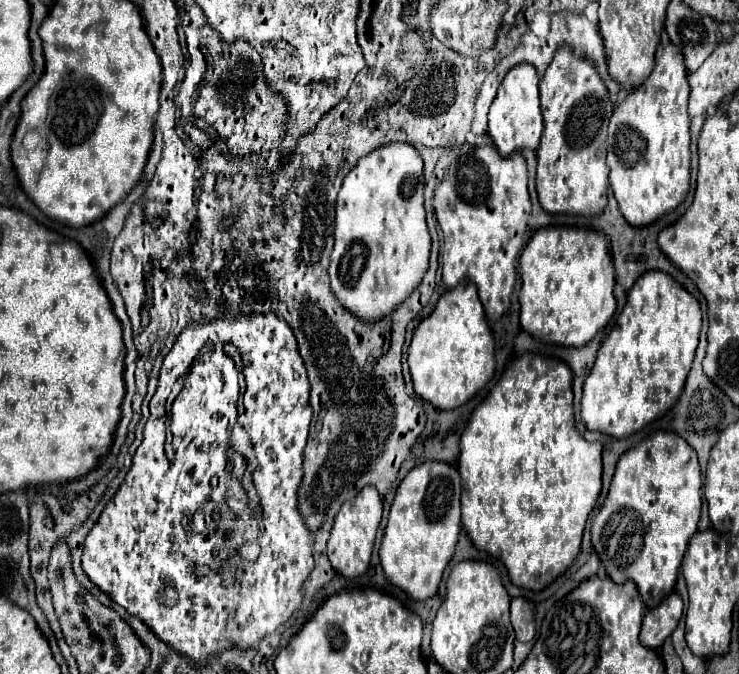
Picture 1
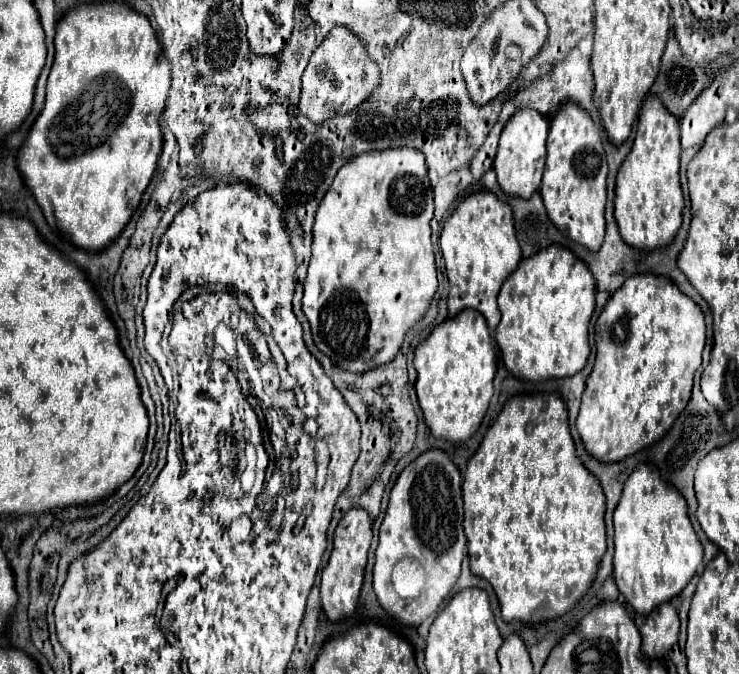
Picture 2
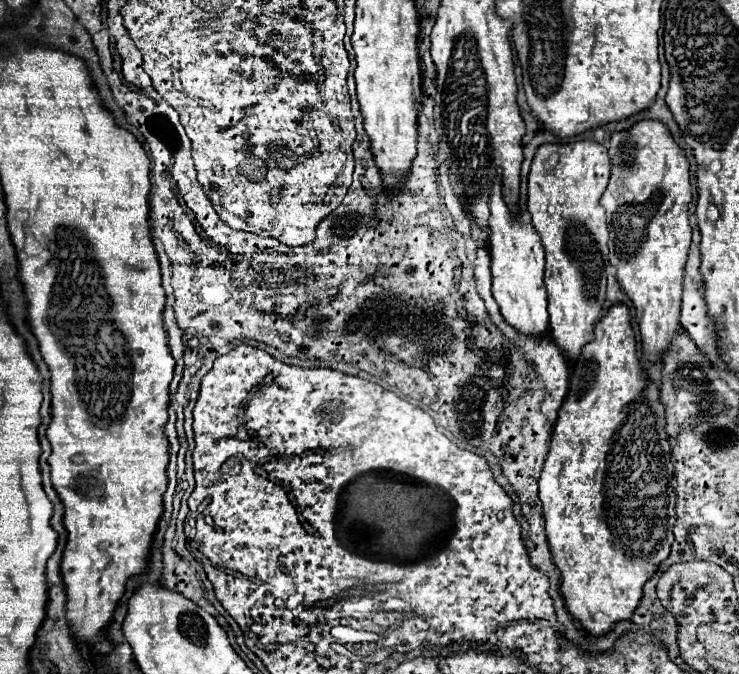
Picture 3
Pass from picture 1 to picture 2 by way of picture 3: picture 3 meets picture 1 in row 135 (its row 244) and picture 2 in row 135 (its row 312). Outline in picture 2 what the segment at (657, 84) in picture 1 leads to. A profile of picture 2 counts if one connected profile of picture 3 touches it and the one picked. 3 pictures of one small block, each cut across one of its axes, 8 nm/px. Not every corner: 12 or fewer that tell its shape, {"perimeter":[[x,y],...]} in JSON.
{"perimeter":[[648,94],[616,176],[622,240],[680,230],[680,124]]}

